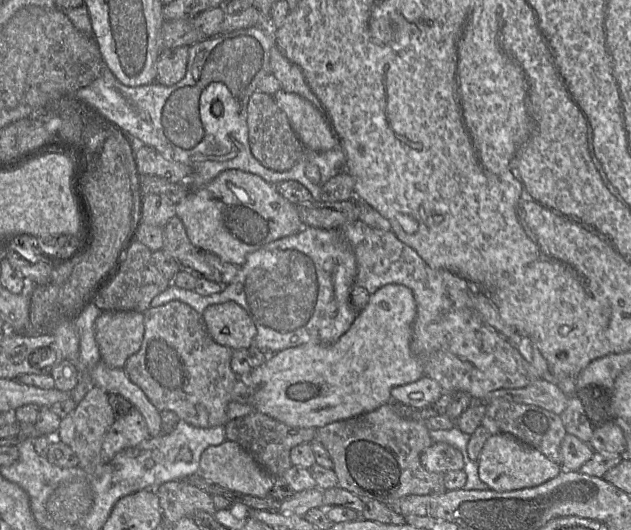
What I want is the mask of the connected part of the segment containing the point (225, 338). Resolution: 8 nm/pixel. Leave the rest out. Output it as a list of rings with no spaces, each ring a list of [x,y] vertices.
[[[237,302],[212,304],[202,314],[209,334],[217,343],[236,350],[248,349],[255,342],[257,327]]]

